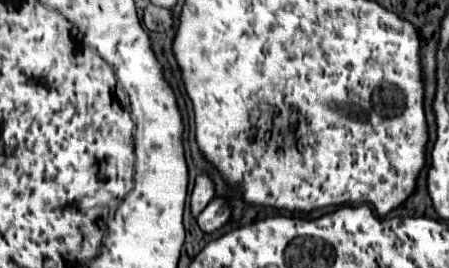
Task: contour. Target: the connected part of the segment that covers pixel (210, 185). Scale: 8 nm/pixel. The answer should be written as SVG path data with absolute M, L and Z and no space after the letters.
M201 171L195 179L195 187L193 187L193 195L191 195L193 217L197 217L207 207L207 203L213 199L213 195L215 195L215 183L209 177L209 173Z

